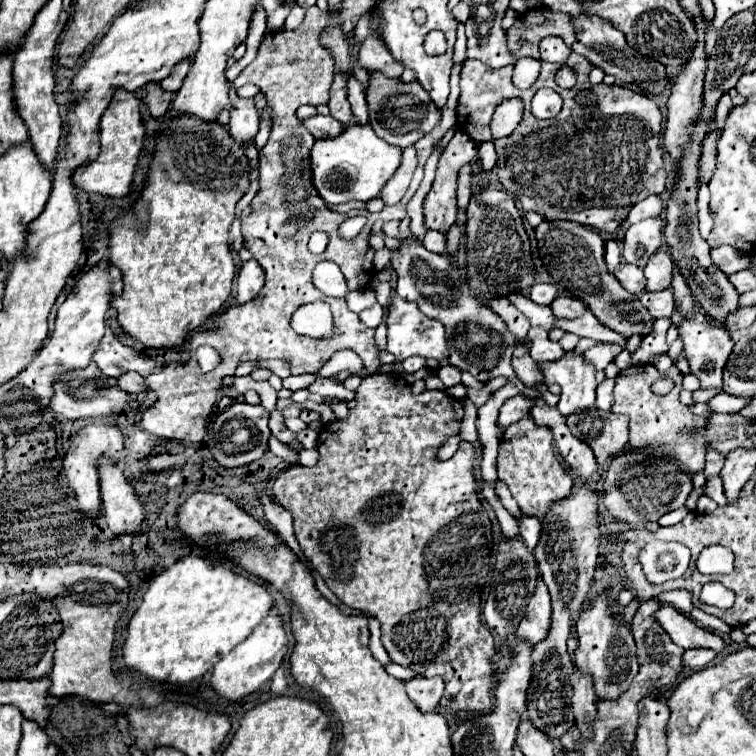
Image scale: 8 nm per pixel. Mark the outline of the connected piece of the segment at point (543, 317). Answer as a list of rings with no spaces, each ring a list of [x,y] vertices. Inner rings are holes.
[[[513,292],[513,294],[509,296],[509,300],[511,300],[511,304],[513,304],[515,308],[519,308],[519,310],[531,320],[533,326],[543,326],[543,328],[547,328],[547,330],[553,328],[553,320],[555,320],[555,316],[553,316],[551,310],[545,312],[543,306],[537,306],[537,304],[531,302],[529,298],[519,296],[519,292]]]

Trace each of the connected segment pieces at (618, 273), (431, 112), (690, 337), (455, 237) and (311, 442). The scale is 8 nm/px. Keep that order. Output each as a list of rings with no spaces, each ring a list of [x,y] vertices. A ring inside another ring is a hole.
[[[621,262],[617,268],[615,268],[615,278],[623,284],[625,290],[633,292],[633,294],[639,294],[645,290],[645,276],[643,276],[643,270],[635,264],[627,264],[627,262]]]
[[[369,76],[367,82],[367,106],[369,106],[369,124],[391,146],[407,148],[413,146],[421,136],[431,132],[439,120],[441,110],[431,102],[425,88],[415,80],[405,84],[401,78],[387,78],[387,76]]]
[[[675,270],[673,274],[673,294],[675,294],[675,300],[677,300],[677,308],[679,308],[679,314],[685,316],[685,320],[679,324],[679,336],[683,338],[683,344],[685,344],[685,354],[687,354],[687,360],[691,364],[691,370],[693,374],[701,380],[701,388],[719,388],[721,386],[721,374],[723,374],[723,366],[733,350],[733,340],[729,336],[729,332],[725,332],[723,328],[713,328],[707,324],[705,316],[697,314],[693,310],[693,300],[689,296],[689,286],[685,284],[685,278],[679,274],[679,270]]]
[[[453,224],[451,232],[449,232],[449,236],[447,236],[447,258],[449,258],[449,260],[453,258],[455,248],[459,248],[459,240],[461,240],[461,236],[463,236],[463,232],[459,232],[459,226]]]
[[[305,428],[305,430],[301,430],[301,432],[297,434],[297,438],[299,438],[301,448],[315,448],[317,432],[315,432],[315,430],[311,430],[311,428]]]

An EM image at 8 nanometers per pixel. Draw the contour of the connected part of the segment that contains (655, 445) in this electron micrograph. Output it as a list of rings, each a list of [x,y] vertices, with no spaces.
[[[639,364],[639,366],[629,366],[627,370],[623,370],[617,378],[617,386],[615,386],[615,398],[613,398],[613,406],[611,410],[617,412],[617,414],[627,414],[629,416],[629,444],[637,450],[647,450],[641,452],[647,452],[649,454],[655,454],[655,456],[670,456],[689,474],[695,474],[699,470],[705,468],[705,448],[703,448],[703,436],[697,434],[691,434],[693,430],[699,430],[703,428],[703,424],[707,424],[707,418],[701,418],[701,416],[695,416],[689,408],[685,408],[681,402],[679,402],[679,392],[681,392],[681,382],[683,382],[683,374],[679,372],[677,366],[671,366],[669,368],[669,374],[673,380],[675,380],[675,388],[667,394],[667,396],[657,396],[653,394],[649,388],[651,384],[661,378],[663,374],[653,366],[653,364]]]

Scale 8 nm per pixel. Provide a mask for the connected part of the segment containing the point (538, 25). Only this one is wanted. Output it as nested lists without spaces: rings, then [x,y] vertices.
[[[537,6],[523,12],[519,22],[507,30],[507,42],[513,56],[531,56],[539,60],[539,42],[549,34],[561,36],[565,44],[573,44],[573,20],[567,14]]]

